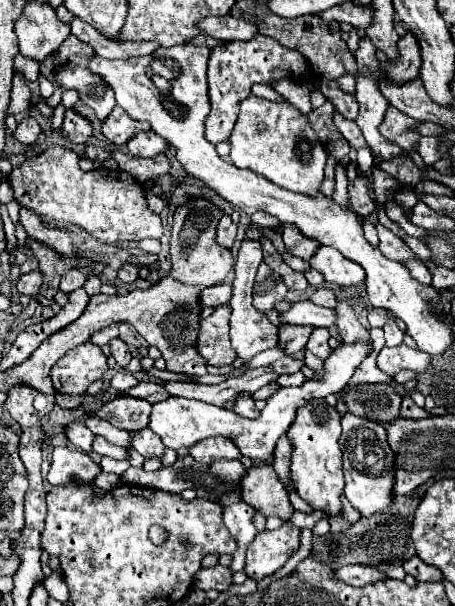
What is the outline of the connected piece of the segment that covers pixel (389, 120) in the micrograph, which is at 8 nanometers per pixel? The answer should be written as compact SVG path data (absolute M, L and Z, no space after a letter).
M390 106L386 110L386 116L384 116L382 124L378 126L378 130L386 140L402 146L400 156L404 158L406 154L418 150L418 144L420 144L420 138L422 138L420 132L418 132L418 126L420 126L420 122L416 122L414 118L402 114L394 106Z

